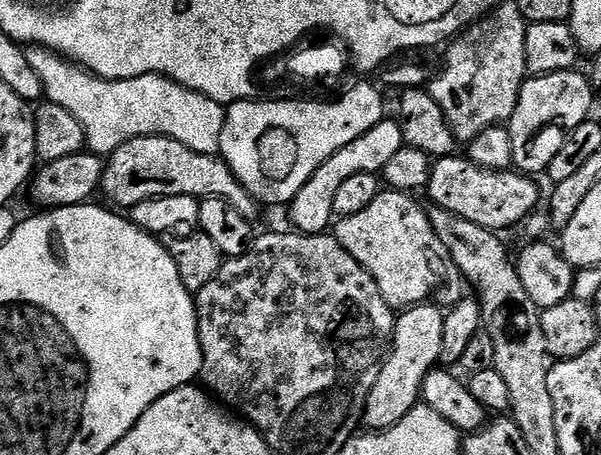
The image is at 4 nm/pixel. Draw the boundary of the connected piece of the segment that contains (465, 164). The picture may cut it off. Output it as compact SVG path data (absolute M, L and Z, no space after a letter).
M456 157L437 158L432 162L432 175L426 187L432 206L454 212L454 216L462 216L462 220L478 224L478 228L497 232L505 232L511 226L519 227L531 214L537 213L540 190L529 175L511 169L487 170L475 166L467 157Z

